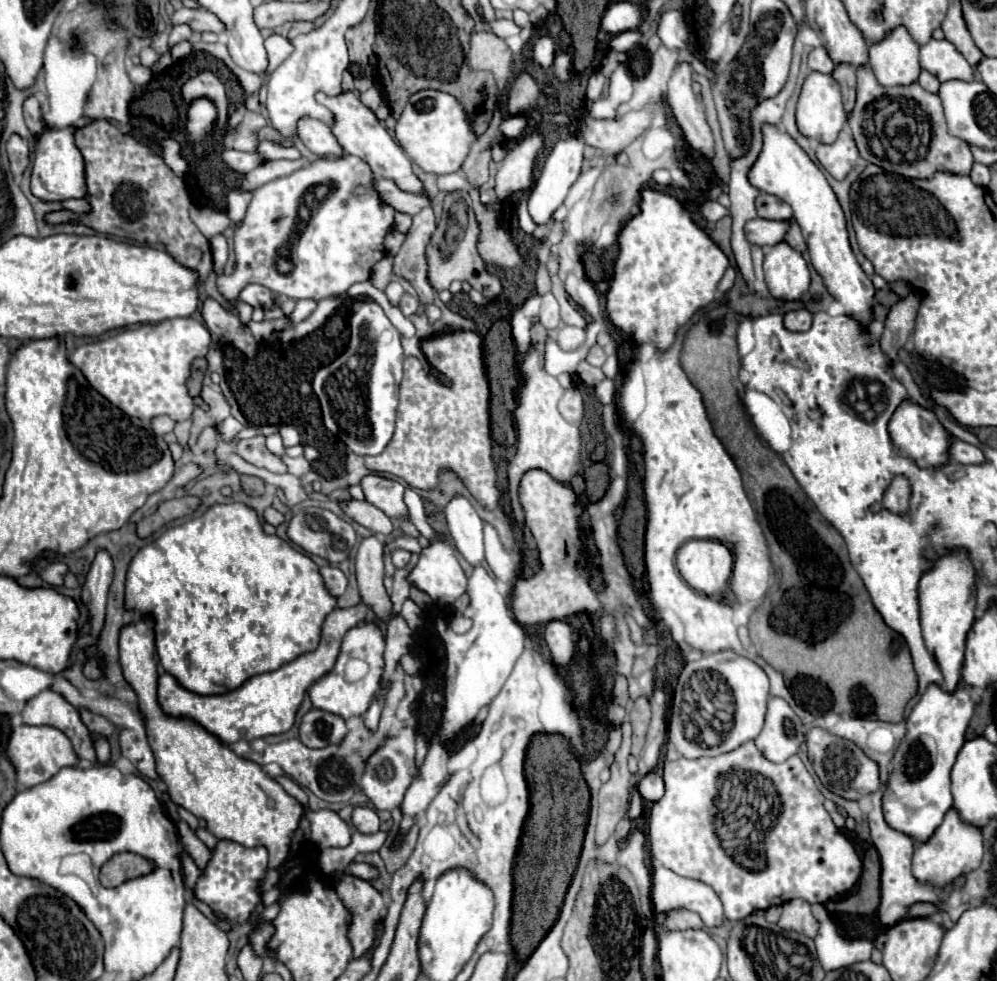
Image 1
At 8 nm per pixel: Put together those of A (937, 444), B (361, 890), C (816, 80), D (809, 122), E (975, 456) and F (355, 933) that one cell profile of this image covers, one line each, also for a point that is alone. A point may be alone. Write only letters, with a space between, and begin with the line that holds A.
A
B F
C D
E

